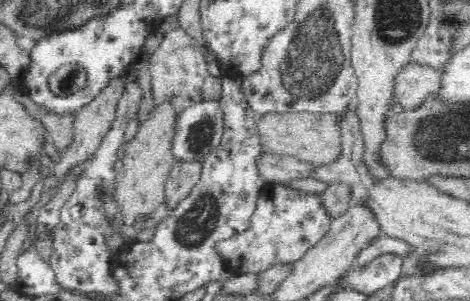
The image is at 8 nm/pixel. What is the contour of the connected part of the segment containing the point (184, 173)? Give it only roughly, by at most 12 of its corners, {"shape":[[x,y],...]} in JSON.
{"shape":[[202,163],[171,169],[163,197],[167,215],[200,179]]}

